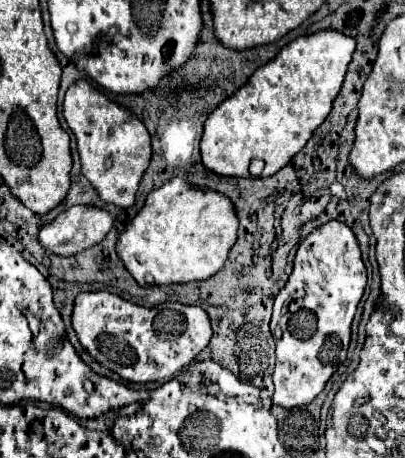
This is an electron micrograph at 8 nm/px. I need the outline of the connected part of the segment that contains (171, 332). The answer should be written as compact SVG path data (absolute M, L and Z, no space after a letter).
M81 292L71 312L73 330L87 354L101 366L131 382L157 382L189 366L213 338L207 312L199 306L163 302L155 308L137 306L111 292Z

